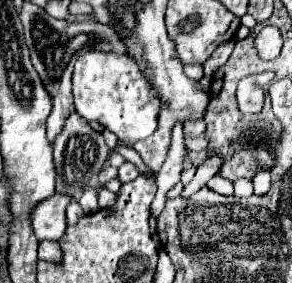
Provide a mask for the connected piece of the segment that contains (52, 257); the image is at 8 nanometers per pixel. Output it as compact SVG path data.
M42 240L38 246L38 258L48 260L48 262L60 262L60 258L62 258L60 246L52 240Z

